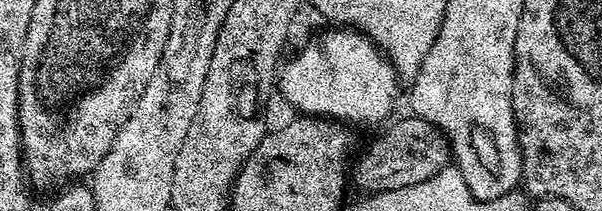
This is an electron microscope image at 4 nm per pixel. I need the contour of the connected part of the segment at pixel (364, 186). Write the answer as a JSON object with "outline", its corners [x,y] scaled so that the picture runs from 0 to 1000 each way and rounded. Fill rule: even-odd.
{"outline":[[[686,540],[658,569],[636,645],[625,649],[610,692],[608,725],[590,768],[588,796],[585,777],[585,872],[596,891],[596,915],[643,910],[664,900],[671,882],[691,882],[691,863],[718,844],[718,825],[749,773],[748,678],[723,588]]]}

